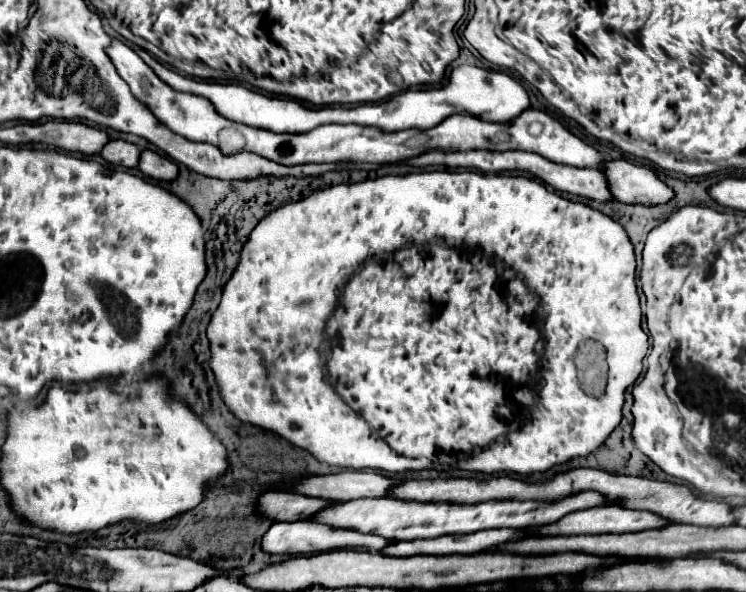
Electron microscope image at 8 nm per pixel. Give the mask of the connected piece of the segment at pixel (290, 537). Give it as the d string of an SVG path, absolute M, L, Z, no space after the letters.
M304 520L302 522L276 522L262 536L262 550L266 550L268 554L288 554L288 556L318 554L318 552L328 552L336 548L354 548L354 546L366 546L368 550L378 552L380 548L388 544L390 540L384 540L374 534L358 534L354 530L334 530L330 526L322 526L318 522L308 522L308 520L306 522Z

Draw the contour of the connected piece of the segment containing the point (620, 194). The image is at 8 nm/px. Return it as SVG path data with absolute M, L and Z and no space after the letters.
M608 160L600 168L608 180L610 194L626 204L664 204L674 192L656 178L650 168L636 166L628 160Z

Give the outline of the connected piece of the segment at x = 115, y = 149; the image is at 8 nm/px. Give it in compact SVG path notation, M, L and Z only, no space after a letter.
M110 140L100 154L104 160L124 168L136 168L140 162L140 148L124 140Z

